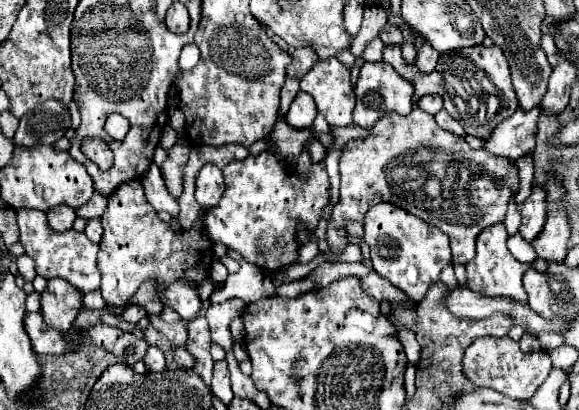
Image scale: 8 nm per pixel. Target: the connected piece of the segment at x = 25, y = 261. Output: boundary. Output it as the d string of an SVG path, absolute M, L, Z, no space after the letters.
M20 256L18 260L16 260L16 264L18 264L18 272L24 276L24 280L34 280L34 276L36 276L36 272L34 272L34 260L30 258L30 256Z

